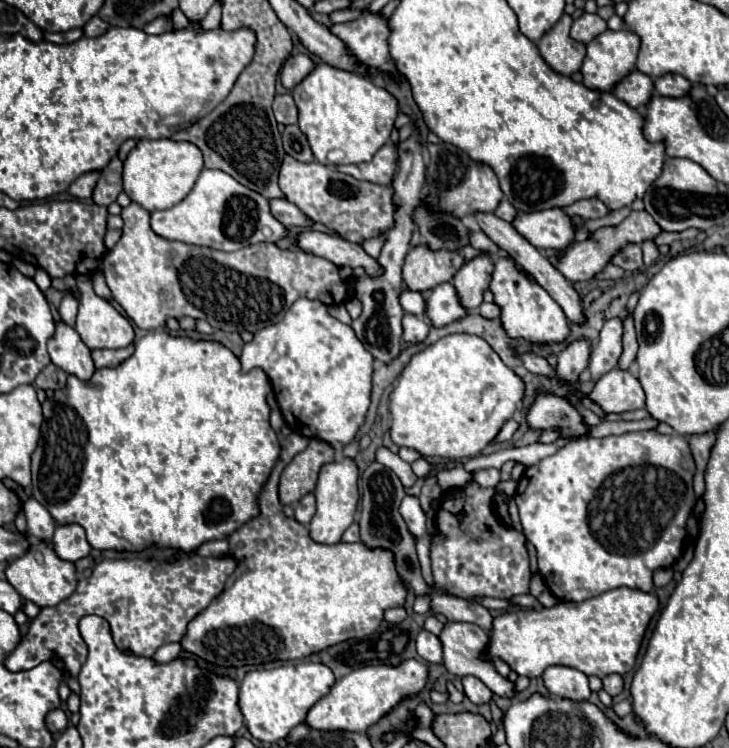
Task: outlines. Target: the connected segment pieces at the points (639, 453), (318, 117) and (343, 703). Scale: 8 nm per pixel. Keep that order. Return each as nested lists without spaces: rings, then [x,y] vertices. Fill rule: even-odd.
[[[655,430],[627,432],[621,436],[605,436],[605,438],[579,438],[579,440],[569,442],[561,450],[557,450],[553,456],[547,456],[541,462],[529,466],[517,484],[515,502],[519,506],[523,532],[537,550],[539,572],[545,578],[545,584],[553,592],[553,596],[559,600],[583,602],[583,600],[595,598],[607,590],[621,588],[621,586],[641,590],[641,592],[651,592],[653,590],[653,580],[651,580],[653,572],[657,568],[673,566],[673,562],[681,554],[683,540],[685,540],[685,522],[687,522],[691,506],[693,506],[693,476],[695,476],[695,462],[693,462],[693,456],[689,452],[687,440],[679,434],[663,436],[663,434],[657,434]]]
[[[325,62],[317,64],[293,90],[293,100],[299,110],[299,128],[311,144],[311,150],[321,164],[329,162],[331,150],[341,150],[345,164],[369,162],[373,154],[387,144],[397,118],[397,100],[375,86],[369,78],[333,68]]]
[[[403,660],[395,666],[379,664],[379,666],[357,668],[333,684],[331,692],[327,696],[323,696],[309,710],[305,722],[317,730],[365,732],[403,700],[417,698],[427,684],[427,676],[429,676],[427,666],[417,660]]]

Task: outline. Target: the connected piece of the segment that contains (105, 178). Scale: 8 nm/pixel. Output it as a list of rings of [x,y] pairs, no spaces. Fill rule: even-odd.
[[[119,156],[111,158],[111,162],[101,170],[101,178],[93,190],[93,202],[99,206],[109,206],[123,192],[121,186],[121,160]]]

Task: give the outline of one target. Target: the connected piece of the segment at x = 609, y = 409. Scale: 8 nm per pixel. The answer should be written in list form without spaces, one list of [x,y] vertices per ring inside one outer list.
[[[613,368],[595,382],[589,400],[601,406],[605,414],[621,414],[645,406],[645,394],[639,380],[633,378],[631,372],[619,368]]]

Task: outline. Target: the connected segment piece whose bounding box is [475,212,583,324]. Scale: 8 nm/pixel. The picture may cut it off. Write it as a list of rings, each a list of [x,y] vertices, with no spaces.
[[[477,212],[475,214],[475,218],[477,218],[477,224],[479,224],[479,228],[499,246],[499,248],[503,248],[503,250],[507,250],[509,254],[511,254],[511,258],[515,260],[515,262],[519,262],[545,290],[547,290],[547,294],[563,308],[563,312],[565,312],[565,316],[573,322],[573,324],[579,324],[579,320],[583,320],[583,302],[581,302],[581,296],[577,294],[577,290],[559,274],[559,270],[555,270],[553,268],[553,264],[537,250],[537,248],[533,248],[509,222],[505,222],[505,220],[501,220],[501,218],[497,218],[495,214],[491,214],[491,212]]]

